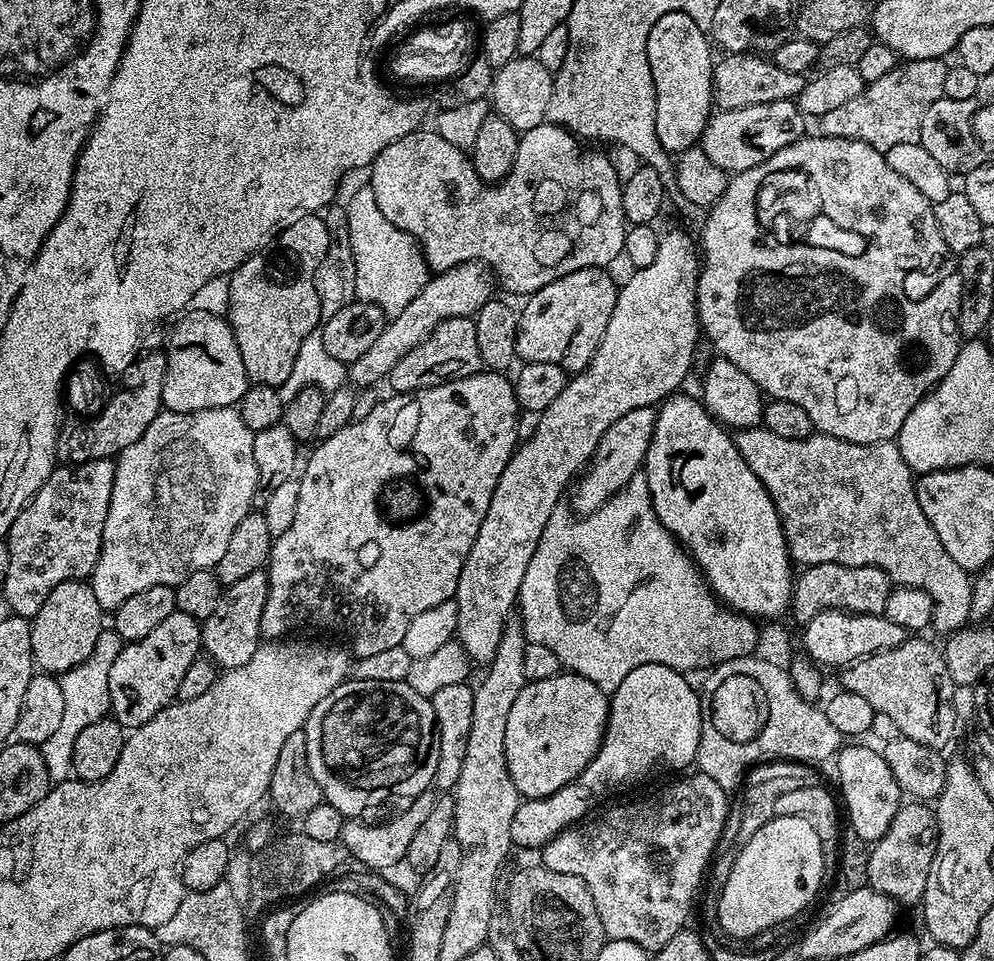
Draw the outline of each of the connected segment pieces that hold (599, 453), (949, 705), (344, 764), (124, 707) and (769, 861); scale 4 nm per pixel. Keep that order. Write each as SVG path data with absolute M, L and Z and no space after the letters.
M655 407L635 408L630 410L630 414L622 414L622 418L618 418L618 422L614 422L614 426L602 434L595 456L575 485L576 497L570 504L577 513L587 514L601 508L613 494L621 492L628 485L630 478L637 476L643 469L644 455L648 452L656 426L656 413Z
M909 638L902 646L845 664L839 673L839 687L866 698L878 714L887 714L902 736L922 742L922 746L944 750L956 736L958 685L950 678L950 670L946 670L943 651L920 639L924 638Z
M349 678L334 690L330 690L330 694L326 694L326 698L322 698L322 702L318 702L318 706L314 706L314 710L310 710L308 721L304 723L302 731L306 738L306 758L310 762L310 774L314 774L314 782L318 782L323 803L334 806L334 810L341 812L345 818L363 817L365 815L363 812L367 808L372 808L375 804L390 799L391 796L411 798L427 792L433 787L432 779L434 778L434 770L438 766L438 758L434 751L436 719L434 718L432 702L429 697L410 690L410 686L405 681L370 682L369 680Z
M176 611L170 614L146 638L133 640L121 647L118 658L114 658L114 667L110 669L111 719L119 722L125 730L131 730L150 722L176 700L178 685L182 683L190 662L194 662L202 652L200 643L201 621L190 618L190 614Z
M776 816L738 854L726 886L718 894L716 916L720 919L723 935L750 938L758 930L794 918L805 911L808 903L825 883L822 870L822 842L814 834L814 826L806 818Z

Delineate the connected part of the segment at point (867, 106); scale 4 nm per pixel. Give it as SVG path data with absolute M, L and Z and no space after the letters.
M943 59L897 63L890 74L865 84L862 94L855 96L851 102L845 102L843 106L819 116L819 135L861 140L883 153L888 152L890 146L899 146L901 142L919 144L922 118L933 102L944 94L949 70L949 65L944 63Z

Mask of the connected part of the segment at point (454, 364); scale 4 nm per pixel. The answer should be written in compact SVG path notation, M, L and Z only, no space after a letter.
M459 316L446 318L438 326L434 326L432 333L426 337L414 350L398 362L386 377L386 384L392 387L393 393L417 392L423 388L433 388L444 384L448 380L457 380L463 376L473 376L484 368L482 354L478 354L478 330L473 317Z

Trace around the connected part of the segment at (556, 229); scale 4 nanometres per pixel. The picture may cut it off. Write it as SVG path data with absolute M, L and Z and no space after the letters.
M542 123L534 126L534 130L526 130L520 133L518 142L518 158L514 158L514 166L510 174L506 174L504 180L498 180L495 184L488 184L474 170L469 153L458 146L450 146L446 138L442 138L434 130L421 130L406 134L406 138L398 138L398 142L390 142L382 154L370 165L372 172L372 181L370 187L374 194L374 202L378 202L378 210L386 214L389 222L394 222L398 230L406 230L420 243L420 248L424 252L424 260L428 263L429 269L433 273L445 272L459 264L471 264L473 262L484 265L489 269L494 277L495 283L500 284L508 292L513 292L519 298L527 298L533 292L542 290L542 286L550 286L558 278L566 274L574 274L574 270L583 268L603 268L607 269L608 264L612 264L617 259L621 259L624 251L624 233L626 231L626 221L624 211L622 210L622 190L620 189L621 181L618 174L615 173L614 167L608 161L607 155L603 151L595 152L595 147L585 146L577 137L564 128L559 128L556 124Z

